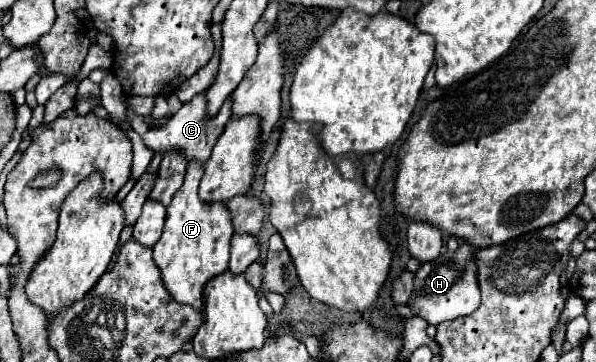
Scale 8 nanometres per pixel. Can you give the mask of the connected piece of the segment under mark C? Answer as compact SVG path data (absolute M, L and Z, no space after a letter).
M199 92L199 94L193 96L193 100L185 102L185 104L181 106L181 110L175 112L161 130L157 130L157 132L155 132L155 130L149 130L149 132L143 136L143 142L145 142L145 146L149 146L153 152L165 154L167 150L179 148L179 150L187 156L187 160L197 158L197 160L201 160L201 162L207 162L209 156L211 156L211 150L213 150L213 146L215 146L215 142L217 142L217 138L219 138L219 134L223 132L225 124L227 124L229 118L231 118L231 106L233 106L233 102L231 102L231 96L229 96L229 98L223 102L223 106L219 108L219 112L217 112L213 118L209 118L209 116L207 116L205 92Z

